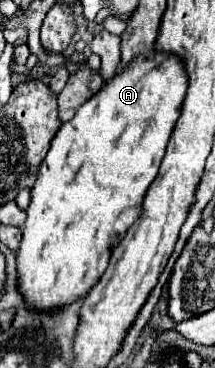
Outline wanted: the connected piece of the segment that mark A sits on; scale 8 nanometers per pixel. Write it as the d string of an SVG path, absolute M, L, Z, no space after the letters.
M150 52L150 58L138 58L138 62L132 62L122 74L116 74L106 82L96 98L84 102L76 116L56 132L52 146L40 164L38 178L30 188L30 206L22 228L22 242L16 250L18 292L30 312L54 314L64 310L86 298L102 278L112 250L136 222L144 194L158 174L184 94L186 70L182 70L182 62L178 62L174 54Z

